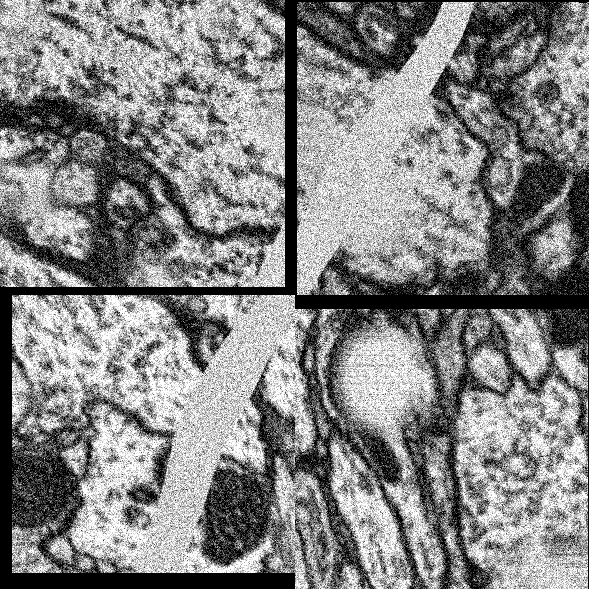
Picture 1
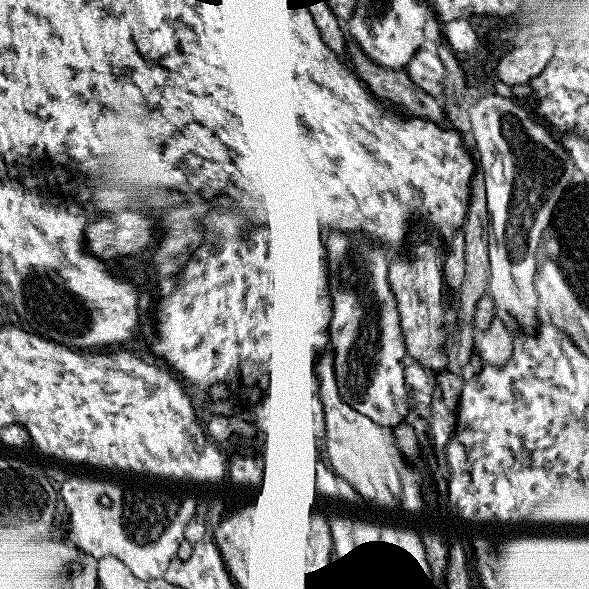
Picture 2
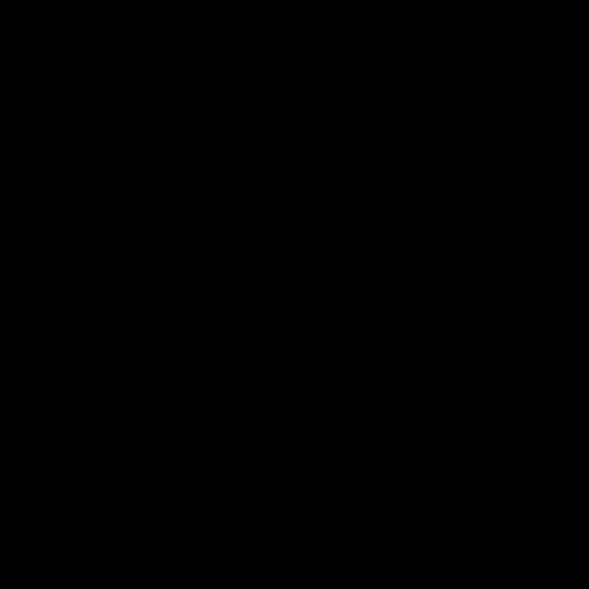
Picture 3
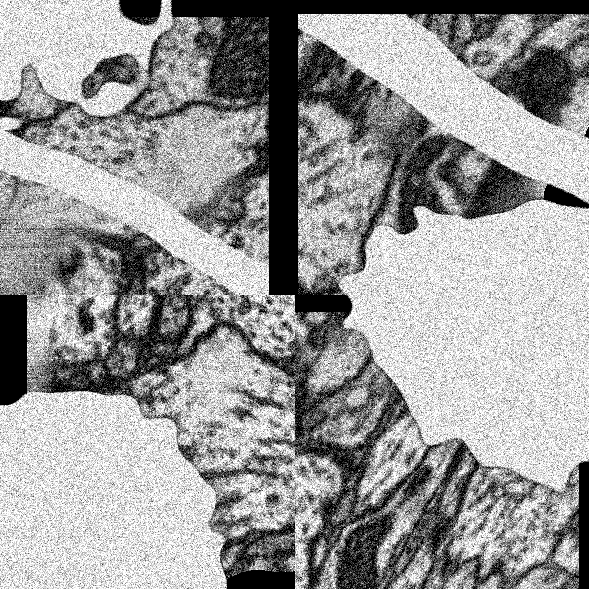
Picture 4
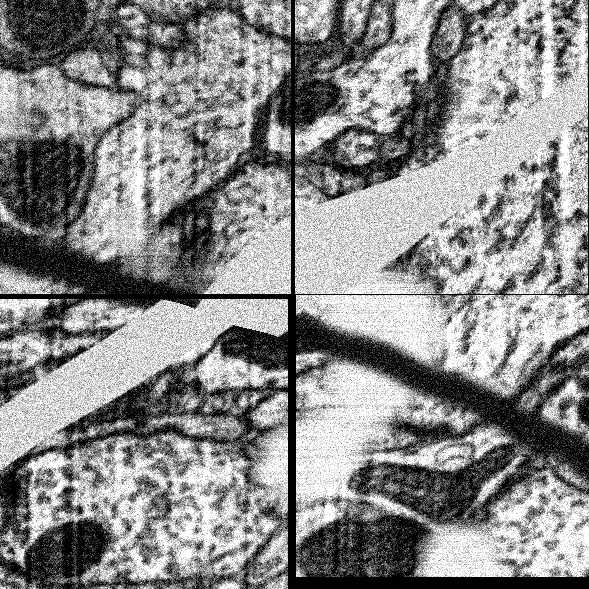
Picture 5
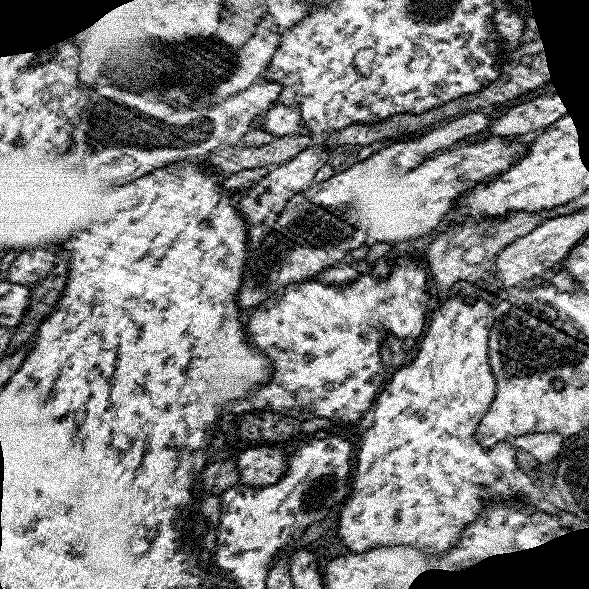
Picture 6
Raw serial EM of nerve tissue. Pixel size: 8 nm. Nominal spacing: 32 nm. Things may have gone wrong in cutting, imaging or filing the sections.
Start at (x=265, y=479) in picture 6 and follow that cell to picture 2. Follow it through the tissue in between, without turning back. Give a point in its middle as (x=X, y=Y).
(x=119, y=235)

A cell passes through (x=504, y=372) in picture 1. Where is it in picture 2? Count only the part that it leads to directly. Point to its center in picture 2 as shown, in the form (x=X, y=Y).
(x=496, y=343)

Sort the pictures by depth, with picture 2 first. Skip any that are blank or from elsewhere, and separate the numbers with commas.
2, 5, 6, 4, 1

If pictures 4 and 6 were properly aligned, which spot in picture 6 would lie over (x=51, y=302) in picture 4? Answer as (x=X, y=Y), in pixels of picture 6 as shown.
(x=260, y=555)

